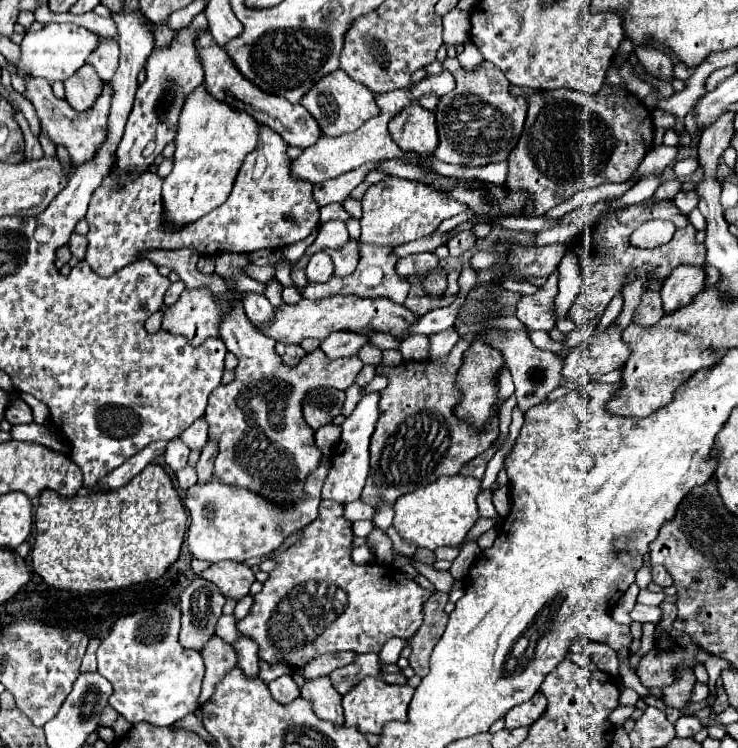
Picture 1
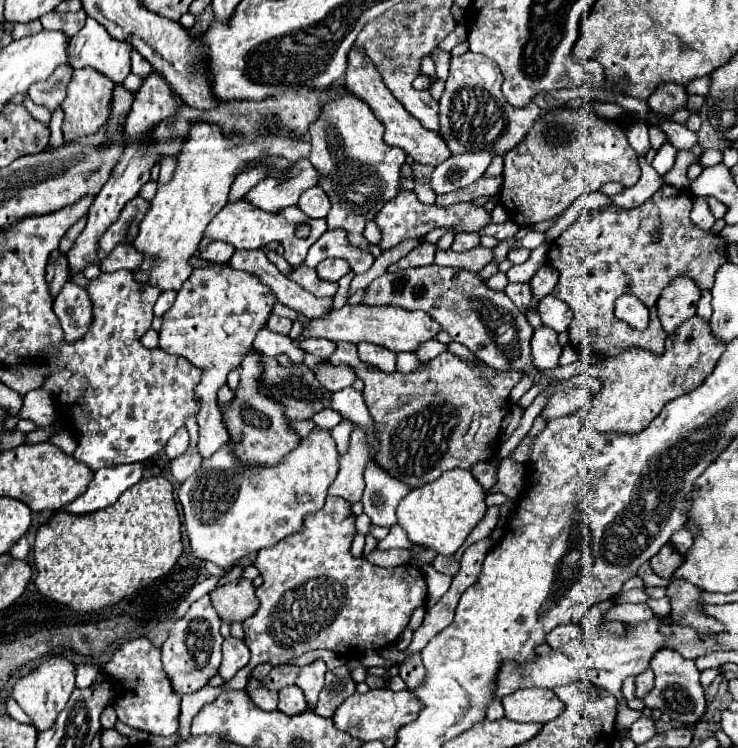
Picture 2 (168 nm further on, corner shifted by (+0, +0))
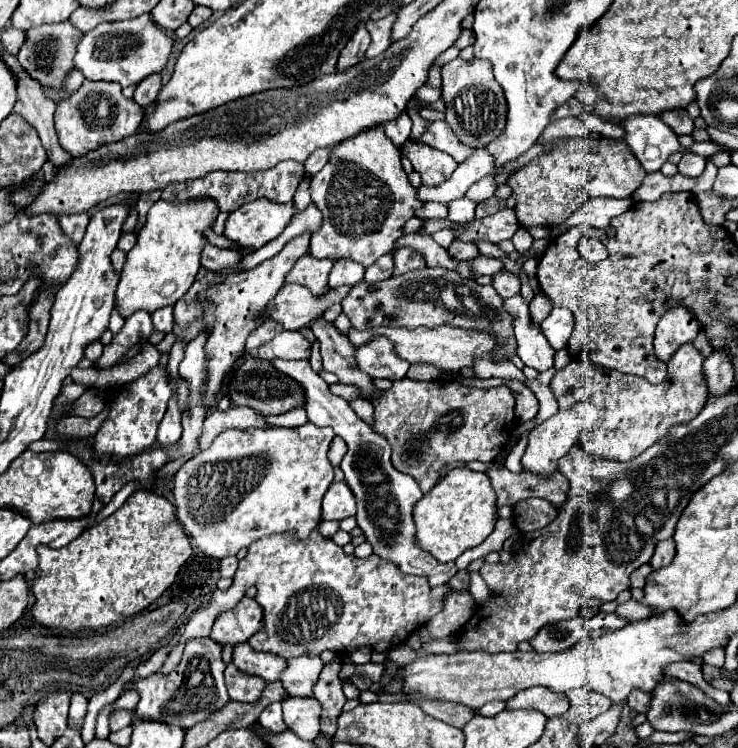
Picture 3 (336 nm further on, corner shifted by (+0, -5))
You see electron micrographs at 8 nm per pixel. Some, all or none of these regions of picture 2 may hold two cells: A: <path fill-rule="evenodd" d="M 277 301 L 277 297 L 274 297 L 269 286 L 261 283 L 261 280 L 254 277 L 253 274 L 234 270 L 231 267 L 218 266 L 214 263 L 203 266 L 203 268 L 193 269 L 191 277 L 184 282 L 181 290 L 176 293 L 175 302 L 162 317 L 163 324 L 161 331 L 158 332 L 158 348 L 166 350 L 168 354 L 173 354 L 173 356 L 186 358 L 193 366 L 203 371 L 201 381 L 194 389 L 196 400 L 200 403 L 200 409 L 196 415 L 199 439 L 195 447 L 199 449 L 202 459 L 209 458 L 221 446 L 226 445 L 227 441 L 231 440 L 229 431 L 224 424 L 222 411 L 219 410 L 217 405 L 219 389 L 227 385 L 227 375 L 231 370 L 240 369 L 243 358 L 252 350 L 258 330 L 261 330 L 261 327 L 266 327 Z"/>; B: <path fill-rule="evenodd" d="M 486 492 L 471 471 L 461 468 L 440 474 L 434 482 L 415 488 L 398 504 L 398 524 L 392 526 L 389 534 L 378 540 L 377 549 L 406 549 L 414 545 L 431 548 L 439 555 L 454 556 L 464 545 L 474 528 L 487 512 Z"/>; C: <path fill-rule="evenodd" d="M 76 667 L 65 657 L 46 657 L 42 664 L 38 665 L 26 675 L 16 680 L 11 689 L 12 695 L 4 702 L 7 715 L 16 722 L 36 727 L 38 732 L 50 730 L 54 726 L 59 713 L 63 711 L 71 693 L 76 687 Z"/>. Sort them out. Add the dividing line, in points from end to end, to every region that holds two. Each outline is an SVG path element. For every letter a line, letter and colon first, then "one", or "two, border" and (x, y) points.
A: one
B: two, border (397, 524), (406, 534), (414, 544)
C: two, border (11, 696), (33, 720), (36, 726)

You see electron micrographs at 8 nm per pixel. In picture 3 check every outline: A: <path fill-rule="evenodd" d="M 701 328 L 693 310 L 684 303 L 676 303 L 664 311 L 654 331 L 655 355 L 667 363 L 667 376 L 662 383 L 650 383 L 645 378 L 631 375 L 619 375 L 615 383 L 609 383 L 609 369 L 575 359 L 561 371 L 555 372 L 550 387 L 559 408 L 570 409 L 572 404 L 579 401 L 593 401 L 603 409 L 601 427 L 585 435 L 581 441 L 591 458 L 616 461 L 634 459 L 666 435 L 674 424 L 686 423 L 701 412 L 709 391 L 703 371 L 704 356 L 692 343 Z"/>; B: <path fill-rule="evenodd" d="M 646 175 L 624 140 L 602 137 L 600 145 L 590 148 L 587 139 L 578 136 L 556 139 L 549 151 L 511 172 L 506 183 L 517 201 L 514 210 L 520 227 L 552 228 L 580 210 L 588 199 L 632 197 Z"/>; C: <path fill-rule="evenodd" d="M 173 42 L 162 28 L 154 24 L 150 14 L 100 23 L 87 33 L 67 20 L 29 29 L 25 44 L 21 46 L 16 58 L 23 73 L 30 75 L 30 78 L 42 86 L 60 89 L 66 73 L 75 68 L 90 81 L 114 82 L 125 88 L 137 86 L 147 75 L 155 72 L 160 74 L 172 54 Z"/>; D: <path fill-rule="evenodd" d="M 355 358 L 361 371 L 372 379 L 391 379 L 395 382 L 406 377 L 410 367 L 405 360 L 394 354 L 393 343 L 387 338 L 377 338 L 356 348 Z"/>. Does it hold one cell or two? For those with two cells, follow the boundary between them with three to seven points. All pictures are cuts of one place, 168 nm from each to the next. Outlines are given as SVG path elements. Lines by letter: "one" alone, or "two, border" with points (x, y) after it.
A: two, border (691, 342), (683, 343), (667, 362)
B: one
C: two, border (84, 33), (76, 45), (75, 54), (72, 59), (74, 67)
D: one

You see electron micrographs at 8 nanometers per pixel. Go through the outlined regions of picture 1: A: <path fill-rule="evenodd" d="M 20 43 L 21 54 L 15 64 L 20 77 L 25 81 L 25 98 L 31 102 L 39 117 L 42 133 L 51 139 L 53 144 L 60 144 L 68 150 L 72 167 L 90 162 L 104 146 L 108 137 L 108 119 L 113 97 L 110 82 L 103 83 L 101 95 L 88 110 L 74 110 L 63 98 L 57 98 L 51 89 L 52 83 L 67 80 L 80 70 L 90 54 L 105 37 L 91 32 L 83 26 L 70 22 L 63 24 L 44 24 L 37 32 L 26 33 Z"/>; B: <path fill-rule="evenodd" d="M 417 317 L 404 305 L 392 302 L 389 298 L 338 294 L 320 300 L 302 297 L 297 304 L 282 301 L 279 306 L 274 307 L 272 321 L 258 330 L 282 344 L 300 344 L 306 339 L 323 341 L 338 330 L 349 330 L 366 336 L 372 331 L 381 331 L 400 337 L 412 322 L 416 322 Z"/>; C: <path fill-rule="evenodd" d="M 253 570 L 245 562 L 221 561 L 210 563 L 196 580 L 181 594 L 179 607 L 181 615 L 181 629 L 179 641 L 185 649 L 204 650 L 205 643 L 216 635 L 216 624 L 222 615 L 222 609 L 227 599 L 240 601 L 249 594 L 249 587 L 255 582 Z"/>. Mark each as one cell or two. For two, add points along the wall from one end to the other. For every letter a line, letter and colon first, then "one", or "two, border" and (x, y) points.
A: two, border (23, 77), (39, 76), (51, 83)
B: one
C: two, border (198, 576), (208, 579), (228, 597)

